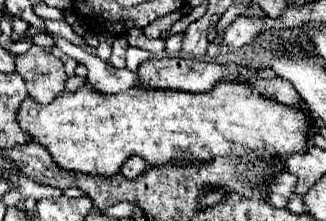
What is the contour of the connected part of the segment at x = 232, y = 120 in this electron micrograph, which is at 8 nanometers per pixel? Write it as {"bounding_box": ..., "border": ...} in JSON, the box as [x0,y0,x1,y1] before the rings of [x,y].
{"bounding_box":[17,82,309,176],"border":[[[221,82],[217,84],[217,88],[213,88],[213,92],[207,92],[207,94],[189,94],[189,92],[181,92],[181,90],[125,90],[125,92],[119,92],[119,94],[113,94],[113,96],[105,96],[103,92],[93,92],[93,88],[79,88],[77,92],[61,92],[51,104],[39,104],[35,102],[33,98],[27,98],[19,112],[17,112],[17,122],[21,124],[21,128],[25,128],[25,132],[29,132],[29,140],[31,142],[37,142],[41,144],[47,152],[51,152],[53,156],[53,162],[59,166],[59,168],[65,168],[67,172],[85,172],[85,174],[95,174],[95,176],[113,176],[119,172],[121,164],[133,156],[133,154],[139,154],[147,160],[147,164],[151,166],[163,166],[167,162],[173,162],[173,160],[195,160],[195,162],[203,162],[203,160],[209,160],[209,158],[217,158],[217,156],[243,156],[245,152],[249,150],[255,150],[261,158],[267,156],[289,156],[293,152],[305,152],[309,140],[305,138],[307,136],[307,116],[305,112],[299,112],[299,108],[293,108],[293,106],[285,106],[285,104],[279,104],[279,102],[273,102],[273,100],[267,100],[265,96],[259,96],[257,92],[251,92],[243,82]]]}

